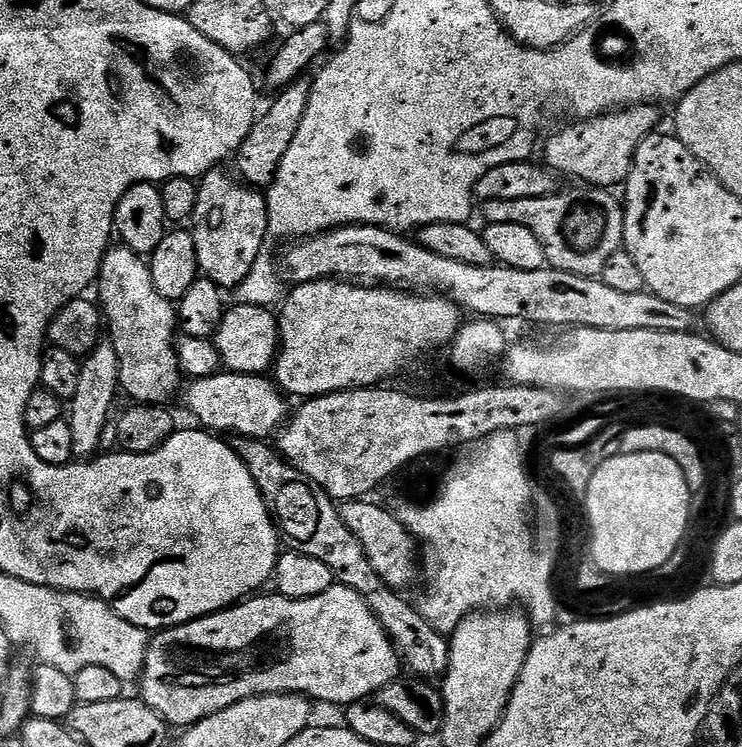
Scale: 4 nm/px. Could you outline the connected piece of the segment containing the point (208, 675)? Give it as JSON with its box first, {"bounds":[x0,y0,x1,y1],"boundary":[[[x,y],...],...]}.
{"bounds":[138,583,402,730],"boundary":[[[333,583],[330,590],[305,600],[287,600],[285,596],[279,594],[264,595],[260,594],[255,598],[245,599],[233,607],[224,609],[223,612],[212,612],[208,616],[202,616],[200,619],[192,620],[188,624],[179,624],[177,628],[163,629],[149,639],[144,671],[141,672],[138,681],[141,692],[139,692],[139,695],[144,703],[149,704],[169,726],[176,727],[177,724],[177,729],[183,730],[200,720],[210,718],[214,714],[242,702],[246,698],[269,696],[270,694],[307,696],[313,702],[321,700],[324,704],[341,704],[341,706],[359,704],[375,697],[376,693],[382,691],[390,682],[401,679],[402,665],[400,655],[396,653],[396,647],[390,642],[390,638],[386,634],[386,630],[378,622],[378,618],[374,618],[370,606],[366,606],[366,602],[354,589],[348,588],[345,584]]]}

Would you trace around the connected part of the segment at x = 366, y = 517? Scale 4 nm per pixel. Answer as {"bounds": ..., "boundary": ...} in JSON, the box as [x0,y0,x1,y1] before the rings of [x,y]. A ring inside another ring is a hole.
{"bounds":[339,499,418,590],"boundary":[[[367,499],[345,500],[339,505],[342,522],[346,522],[346,530],[358,538],[370,566],[374,566],[374,574],[382,578],[397,590],[405,590],[418,576],[418,544],[417,541],[404,529],[399,515],[387,512],[376,504],[367,504]]]}

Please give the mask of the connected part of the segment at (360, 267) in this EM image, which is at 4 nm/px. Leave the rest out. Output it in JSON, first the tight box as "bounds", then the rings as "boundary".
{"bounds":[282,224,697,332],"boundary":[[[347,224],[344,228],[334,228],[330,232],[322,232],[319,236],[301,239],[282,260],[282,276],[289,285],[295,286],[314,282],[315,280],[331,280],[355,282],[360,286],[387,286],[401,290],[411,290],[417,294],[435,294],[452,301],[465,313],[473,312],[476,318],[487,318],[497,322],[504,320],[525,320],[528,324],[549,324],[555,330],[571,330],[573,328],[597,328],[621,332],[622,330],[654,330],[655,332],[692,332],[695,329],[697,313],[691,308],[674,306],[674,302],[666,302],[645,290],[638,294],[618,294],[618,290],[610,290],[600,279],[590,276],[579,276],[563,272],[557,268],[546,266],[542,270],[514,270],[503,266],[470,266],[462,262],[450,262],[450,258],[442,258],[430,250],[426,250],[415,239],[405,238],[386,228],[375,228],[369,224]]]}

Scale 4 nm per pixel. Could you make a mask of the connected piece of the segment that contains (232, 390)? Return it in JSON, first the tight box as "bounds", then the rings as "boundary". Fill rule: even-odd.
{"bounds":[184,370,290,441],"boundary":[[[221,370],[210,378],[192,380],[189,385],[184,400],[188,403],[189,410],[196,415],[196,420],[200,423],[197,425],[216,434],[233,432],[233,437],[236,438],[267,441],[277,435],[278,429],[290,416],[285,393],[264,374],[251,376]]]}

